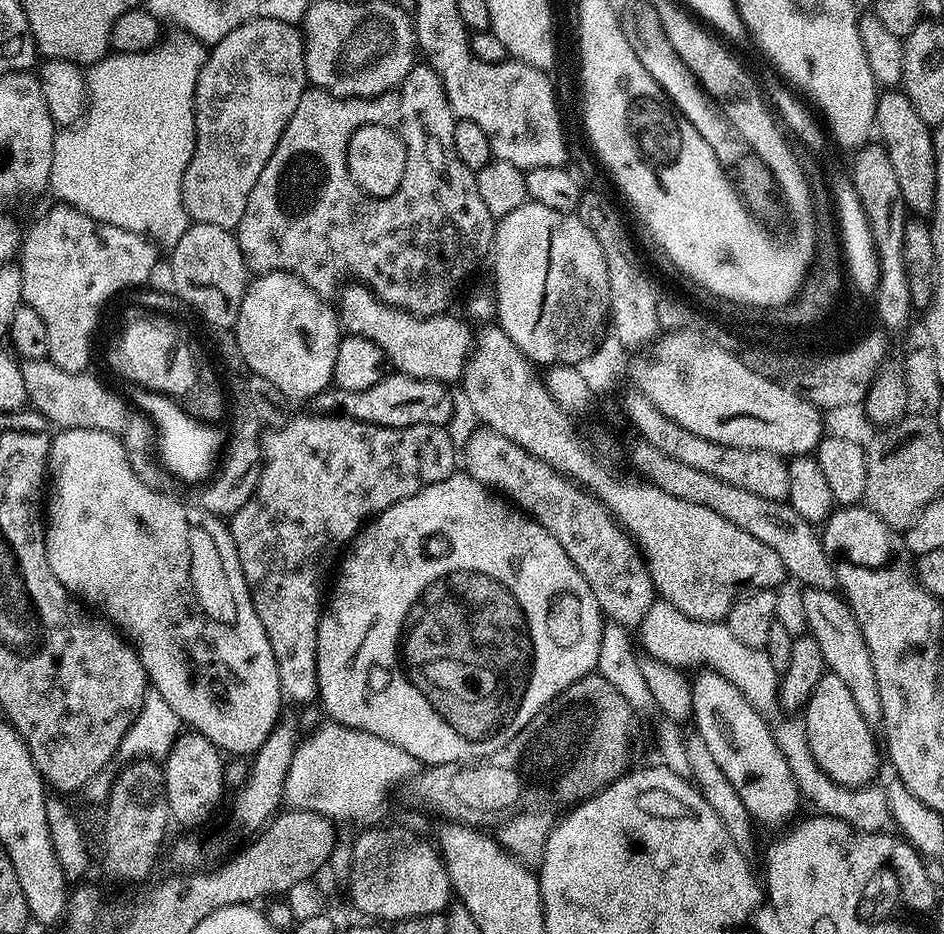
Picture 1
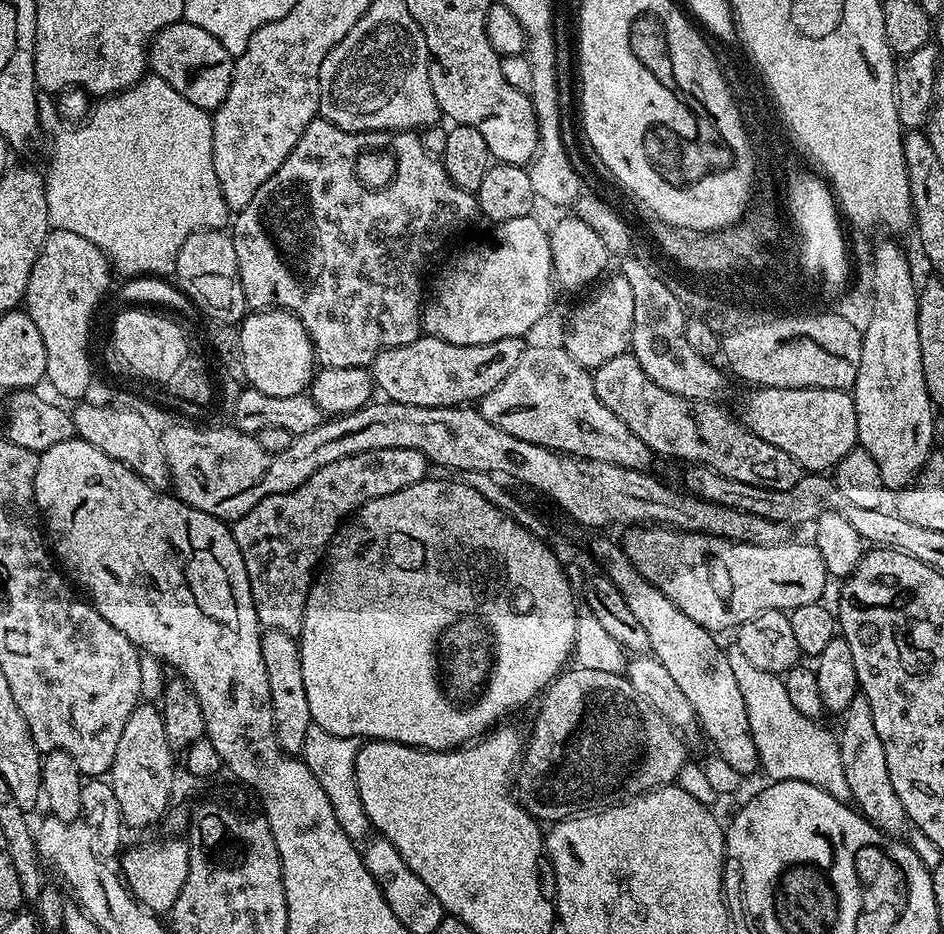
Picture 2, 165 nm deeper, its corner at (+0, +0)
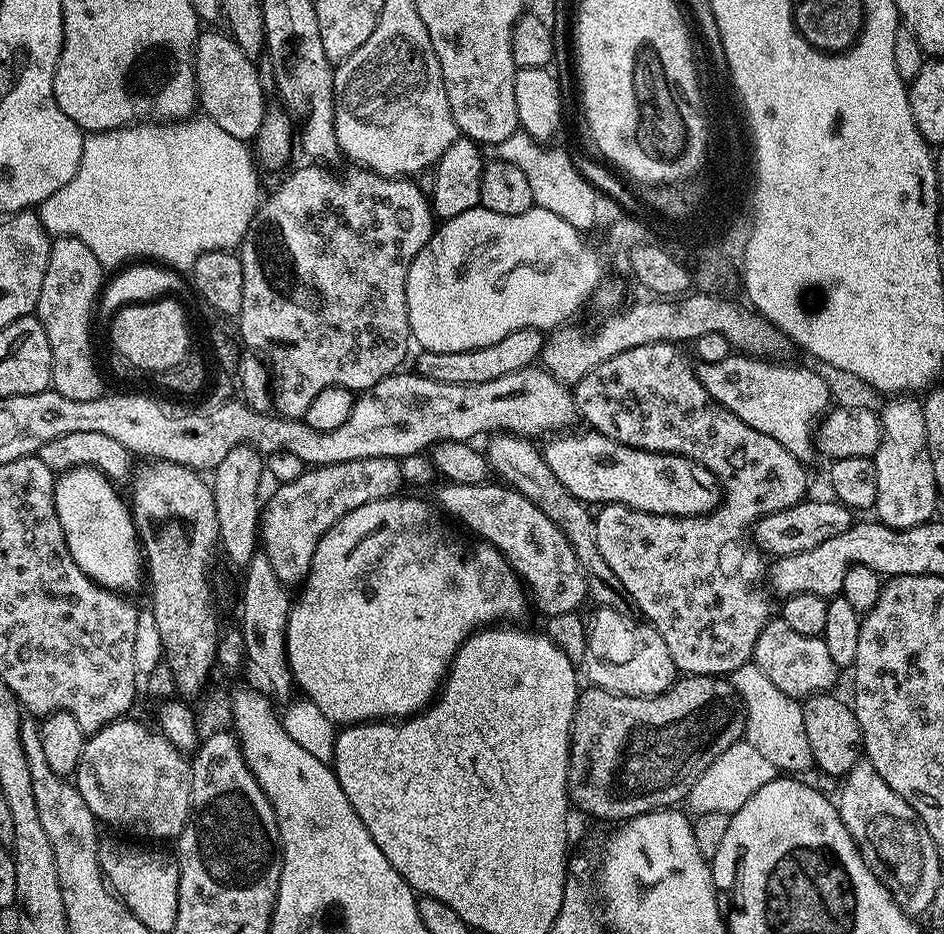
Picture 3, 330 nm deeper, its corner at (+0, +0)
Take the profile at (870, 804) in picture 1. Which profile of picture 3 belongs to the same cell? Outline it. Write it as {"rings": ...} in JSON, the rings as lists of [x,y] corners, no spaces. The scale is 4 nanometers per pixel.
{"rings":[[[755,662],[738,666],[730,674],[734,690],[742,698],[746,726],[744,734],[750,746],[760,751],[774,766],[784,774],[804,774],[807,768],[813,767],[810,742],[806,742],[806,726],[801,701],[794,696],[782,694],[762,670],[758,670]]]}

